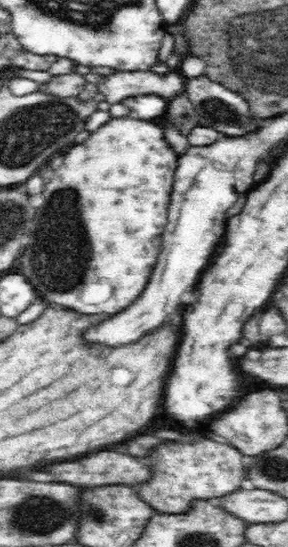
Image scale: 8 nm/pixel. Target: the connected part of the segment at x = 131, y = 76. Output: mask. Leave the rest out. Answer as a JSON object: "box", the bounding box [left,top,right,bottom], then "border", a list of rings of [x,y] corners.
{"box":[95,70,186,103],"border":[[[178,70],[167,74],[148,71],[118,71],[111,75],[102,75],[95,83],[98,93],[105,96],[108,103],[118,103],[126,97],[155,93],[168,101],[184,93],[186,77]]]}

